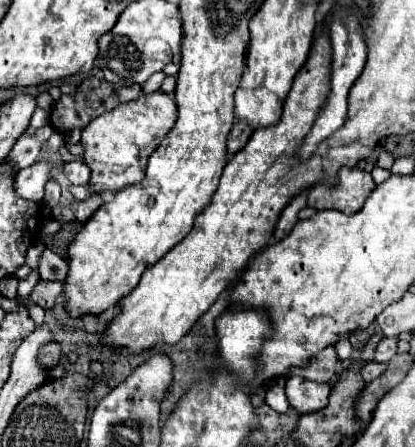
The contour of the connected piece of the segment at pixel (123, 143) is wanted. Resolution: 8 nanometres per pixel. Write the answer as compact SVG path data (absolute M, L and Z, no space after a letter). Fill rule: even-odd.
M162 91L140 95L136 101L118 105L116 109L92 119L80 139L80 143L86 147L84 161L92 171L90 179L92 189L120 191L126 185L140 183L144 179L148 157L162 143L164 135L172 129L174 121L176 121L174 97Z

